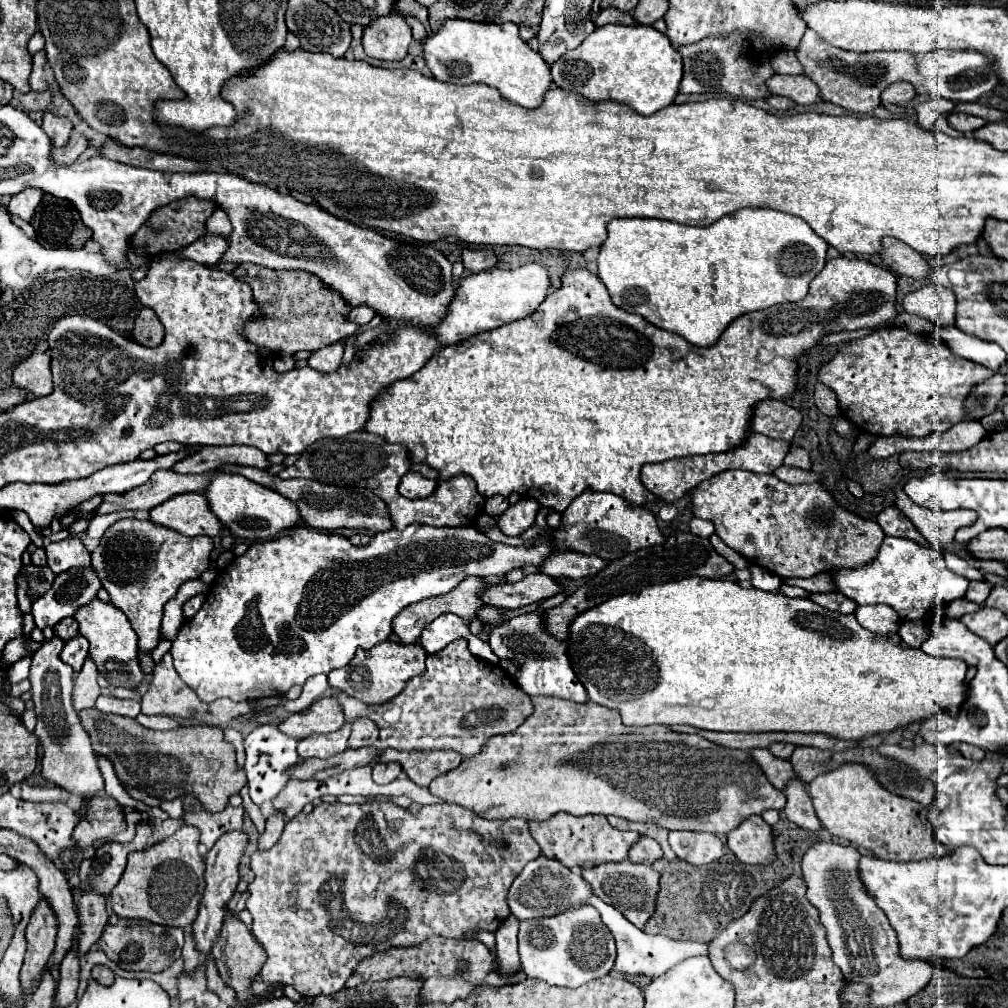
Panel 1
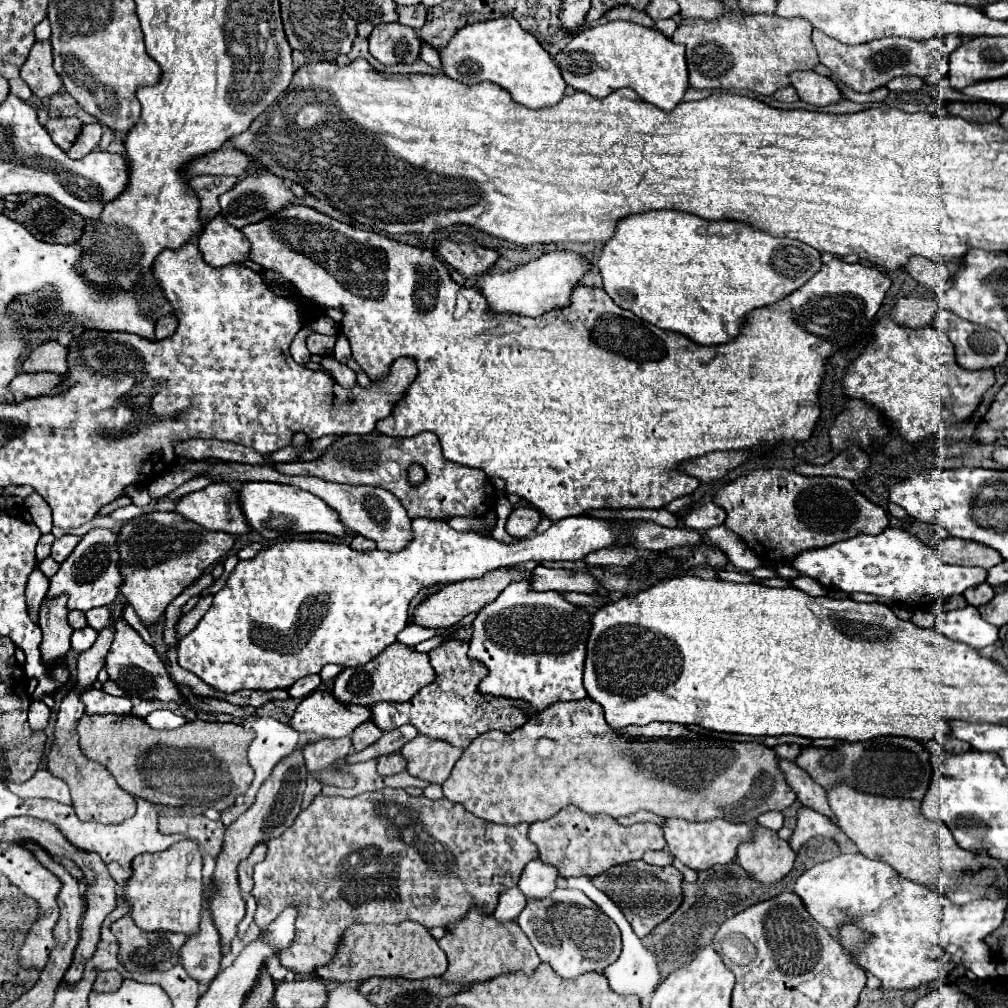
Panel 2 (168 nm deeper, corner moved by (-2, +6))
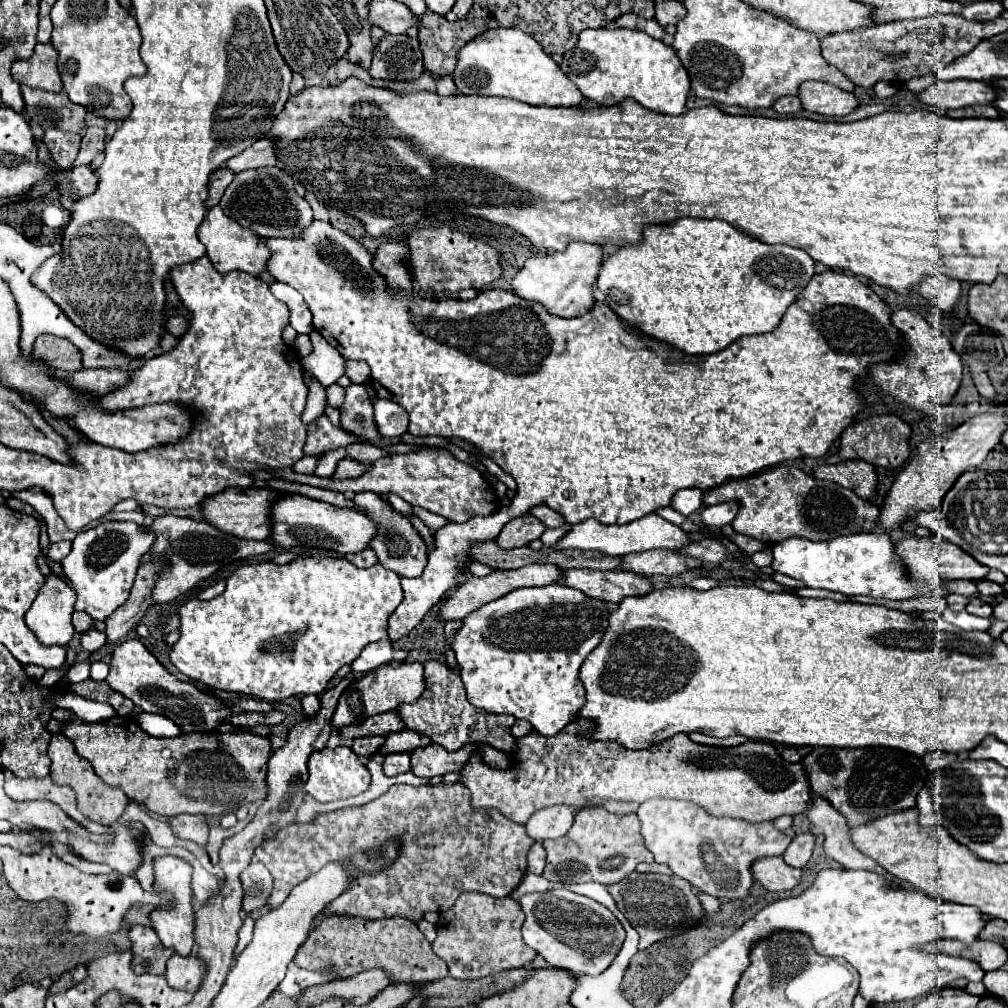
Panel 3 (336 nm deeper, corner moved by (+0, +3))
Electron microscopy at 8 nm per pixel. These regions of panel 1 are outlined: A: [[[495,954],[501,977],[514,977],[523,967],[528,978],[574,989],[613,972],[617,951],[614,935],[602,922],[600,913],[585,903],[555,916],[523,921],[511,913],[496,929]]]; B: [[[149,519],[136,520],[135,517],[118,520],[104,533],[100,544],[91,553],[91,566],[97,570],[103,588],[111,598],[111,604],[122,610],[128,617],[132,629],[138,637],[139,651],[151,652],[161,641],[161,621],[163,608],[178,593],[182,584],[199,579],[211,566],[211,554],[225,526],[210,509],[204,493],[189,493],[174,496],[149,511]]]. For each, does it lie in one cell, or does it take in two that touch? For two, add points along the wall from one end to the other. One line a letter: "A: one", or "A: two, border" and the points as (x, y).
A: two, border (520, 921), (516, 940), (521, 966)
B: two, border (149, 519), (185, 535), (192, 537), (207, 535), (215, 539)

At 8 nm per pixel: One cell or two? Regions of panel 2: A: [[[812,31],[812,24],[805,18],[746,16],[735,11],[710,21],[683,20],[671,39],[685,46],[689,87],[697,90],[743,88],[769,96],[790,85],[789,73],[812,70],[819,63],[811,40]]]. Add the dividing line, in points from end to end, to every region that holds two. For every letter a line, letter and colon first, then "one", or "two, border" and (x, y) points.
A: one

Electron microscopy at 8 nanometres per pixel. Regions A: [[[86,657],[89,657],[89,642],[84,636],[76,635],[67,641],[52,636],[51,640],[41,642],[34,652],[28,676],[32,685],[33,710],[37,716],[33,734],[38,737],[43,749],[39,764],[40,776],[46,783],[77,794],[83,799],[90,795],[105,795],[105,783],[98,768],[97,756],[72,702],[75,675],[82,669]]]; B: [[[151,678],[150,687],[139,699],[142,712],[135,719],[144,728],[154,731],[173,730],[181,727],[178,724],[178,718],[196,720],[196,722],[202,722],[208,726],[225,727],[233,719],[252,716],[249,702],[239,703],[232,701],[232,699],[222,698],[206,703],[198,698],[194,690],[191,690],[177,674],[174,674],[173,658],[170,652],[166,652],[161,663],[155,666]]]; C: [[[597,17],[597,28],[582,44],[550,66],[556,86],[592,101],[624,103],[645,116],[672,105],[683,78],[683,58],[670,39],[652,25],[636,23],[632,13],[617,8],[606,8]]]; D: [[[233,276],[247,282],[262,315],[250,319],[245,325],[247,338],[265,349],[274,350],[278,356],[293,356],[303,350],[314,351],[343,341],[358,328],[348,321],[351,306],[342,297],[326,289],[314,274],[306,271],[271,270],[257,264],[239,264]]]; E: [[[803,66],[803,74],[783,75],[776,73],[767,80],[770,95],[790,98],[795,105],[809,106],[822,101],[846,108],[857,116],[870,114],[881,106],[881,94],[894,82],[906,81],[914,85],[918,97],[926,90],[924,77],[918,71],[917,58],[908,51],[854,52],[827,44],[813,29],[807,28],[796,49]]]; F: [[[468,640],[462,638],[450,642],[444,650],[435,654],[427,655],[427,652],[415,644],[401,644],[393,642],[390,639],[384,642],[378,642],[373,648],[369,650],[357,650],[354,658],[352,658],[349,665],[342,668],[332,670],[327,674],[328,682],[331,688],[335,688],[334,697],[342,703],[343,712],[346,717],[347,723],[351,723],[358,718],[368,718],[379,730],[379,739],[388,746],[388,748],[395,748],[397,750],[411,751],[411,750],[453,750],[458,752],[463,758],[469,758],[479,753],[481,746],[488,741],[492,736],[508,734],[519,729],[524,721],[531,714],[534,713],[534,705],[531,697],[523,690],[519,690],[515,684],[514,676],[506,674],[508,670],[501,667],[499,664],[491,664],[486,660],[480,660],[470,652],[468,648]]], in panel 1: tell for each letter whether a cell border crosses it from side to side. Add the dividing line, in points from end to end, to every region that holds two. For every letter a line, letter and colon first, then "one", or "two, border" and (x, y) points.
A: two, border (65, 641), (59, 651), (59, 657), (76, 673)
B: two, border (141, 713), (169, 715), (176, 719)
C: two, border (636, 23), (630, 25), (607, 23), (597, 27)
D: one
E: two, border (803, 74), (818, 87), (823, 100)
F: two, border (427, 655), (424, 660), (425, 670), (415, 675), (390, 701), (367, 705), (336, 690)

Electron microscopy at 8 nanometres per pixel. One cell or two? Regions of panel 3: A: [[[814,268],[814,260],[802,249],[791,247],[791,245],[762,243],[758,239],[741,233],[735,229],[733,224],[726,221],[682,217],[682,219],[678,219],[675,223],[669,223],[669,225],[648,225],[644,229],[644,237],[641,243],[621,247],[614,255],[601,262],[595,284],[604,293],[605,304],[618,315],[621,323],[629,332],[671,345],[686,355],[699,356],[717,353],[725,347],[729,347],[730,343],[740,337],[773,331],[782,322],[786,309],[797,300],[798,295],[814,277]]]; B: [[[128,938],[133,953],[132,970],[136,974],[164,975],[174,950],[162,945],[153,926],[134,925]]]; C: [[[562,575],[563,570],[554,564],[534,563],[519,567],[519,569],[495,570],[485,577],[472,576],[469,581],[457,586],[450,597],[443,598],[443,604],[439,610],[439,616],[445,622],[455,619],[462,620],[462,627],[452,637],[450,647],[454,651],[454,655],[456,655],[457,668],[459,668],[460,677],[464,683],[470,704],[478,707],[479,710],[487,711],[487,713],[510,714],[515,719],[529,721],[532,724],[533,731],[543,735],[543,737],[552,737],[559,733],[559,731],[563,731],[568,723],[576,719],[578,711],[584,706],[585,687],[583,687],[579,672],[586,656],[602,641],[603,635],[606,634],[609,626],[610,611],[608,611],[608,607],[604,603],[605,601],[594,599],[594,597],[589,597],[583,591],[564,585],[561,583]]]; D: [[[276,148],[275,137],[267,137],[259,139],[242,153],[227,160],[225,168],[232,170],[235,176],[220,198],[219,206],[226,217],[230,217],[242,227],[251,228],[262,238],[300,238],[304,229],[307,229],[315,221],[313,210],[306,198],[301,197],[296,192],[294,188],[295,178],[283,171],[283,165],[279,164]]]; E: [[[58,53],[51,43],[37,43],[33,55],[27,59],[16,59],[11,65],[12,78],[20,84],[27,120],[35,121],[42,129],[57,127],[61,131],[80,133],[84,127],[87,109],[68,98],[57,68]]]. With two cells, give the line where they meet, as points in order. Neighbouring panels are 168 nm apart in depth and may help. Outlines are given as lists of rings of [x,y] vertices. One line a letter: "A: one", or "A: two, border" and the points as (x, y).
A: one
B: one
C: two, border (560, 582), (543, 586), (514, 588), (498, 598), (486, 602), (470, 612), (462, 620)
D: two, border (278, 164), (245, 169), (235, 174)
E: two, border (21, 85), (26, 84), (51, 92), (62, 91)

